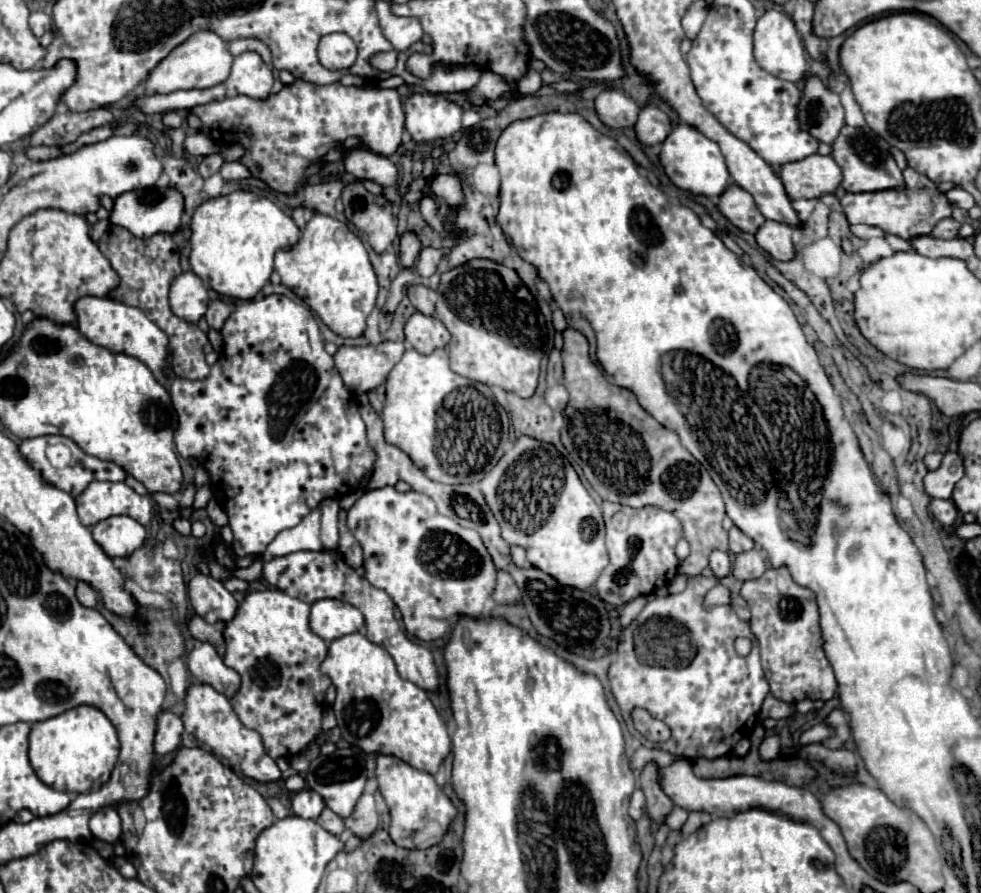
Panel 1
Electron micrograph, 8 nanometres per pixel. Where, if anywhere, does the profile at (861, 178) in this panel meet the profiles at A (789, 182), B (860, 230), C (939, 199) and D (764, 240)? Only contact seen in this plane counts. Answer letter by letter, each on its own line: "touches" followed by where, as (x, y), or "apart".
A: touches (840, 170)
B: apart
C: touches (880, 189)
D: apart

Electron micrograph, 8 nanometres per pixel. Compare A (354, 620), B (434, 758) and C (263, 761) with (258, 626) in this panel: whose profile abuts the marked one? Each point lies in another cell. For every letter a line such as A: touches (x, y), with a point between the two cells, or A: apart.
A: touches (311, 628)
B: touches (321, 662)
C: touches (251, 729)

